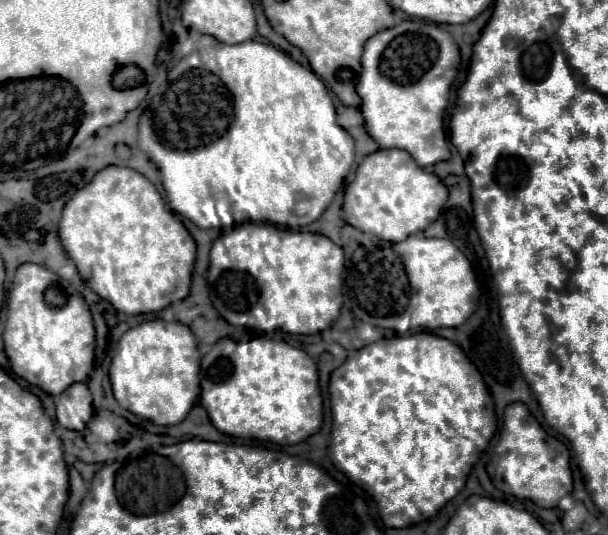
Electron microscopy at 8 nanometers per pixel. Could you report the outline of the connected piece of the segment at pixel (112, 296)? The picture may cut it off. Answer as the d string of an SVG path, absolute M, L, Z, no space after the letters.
M114 165L102 169L92 183L82 187L82 191L78 191L66 203L58 235L86 285L122 313L140 315L162 311L164 307L182 301L190 293L196 243L186 227L166 207L156 187L138 171Z

